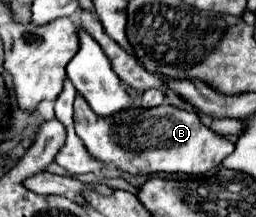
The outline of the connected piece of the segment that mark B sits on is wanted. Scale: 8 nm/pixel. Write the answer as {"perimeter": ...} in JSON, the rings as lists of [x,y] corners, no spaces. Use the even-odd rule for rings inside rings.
{"perimeter":[[[83,96],[75,98],[75,132],[83,140],[87,152],[109,166],[133,176],[145,174],[175,174],[203,176],[221,166],[223,158],[233,152],[233,142],[209,130],[197,112],[183,110],[173,104],[159,108],[125,108],[115,116],[95,116]]]}

